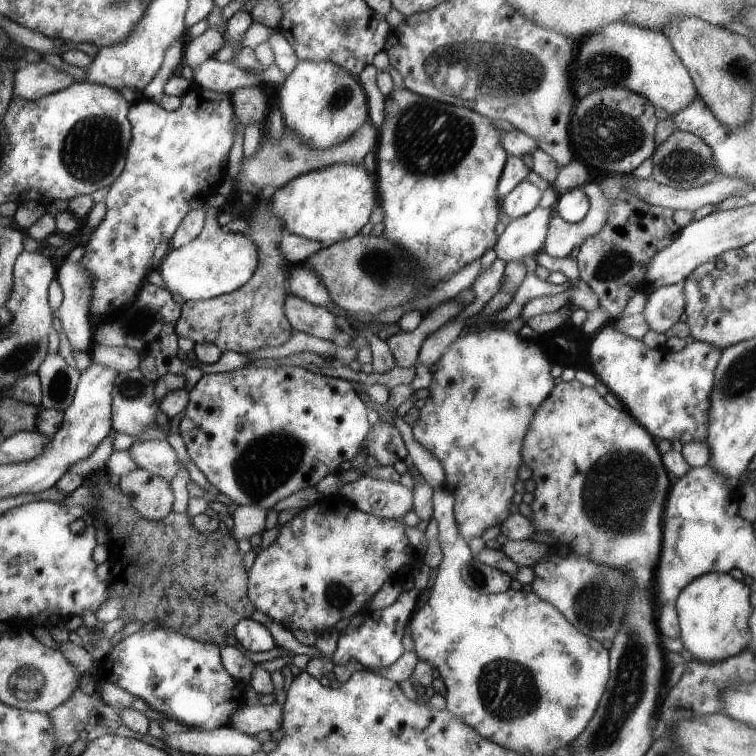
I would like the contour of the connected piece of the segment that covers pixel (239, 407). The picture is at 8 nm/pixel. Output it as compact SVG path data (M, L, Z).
M249 366L248 368L232 370L226 373L209 373L198 381L196 386L189 391L189 404L183 411L182 418L178 422L178 432L184 440L186 450L190 459L204 473L206 479L212 486L218 489L218 492L227 496L233 503L239 506L254 506L265 510L272 509L280 500L297 493L298 491L314 487L320 480L323 480L330 474L334 475L340 471L340 464L352 460L360 453L362 440L368 435L368 410L366 404L360 400L360 396L352 390L352 383L344 379L318 375L306 368L298 366L272 366L262 368Z

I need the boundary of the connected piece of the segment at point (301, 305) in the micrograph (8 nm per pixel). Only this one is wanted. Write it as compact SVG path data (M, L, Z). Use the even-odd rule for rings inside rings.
M295 295L286 296L284 314L286 320L291 322L293 333L306 332L318 339L330 341L339 332L334 314Z

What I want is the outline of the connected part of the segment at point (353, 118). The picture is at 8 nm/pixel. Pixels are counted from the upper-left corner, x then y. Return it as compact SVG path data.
M300 60L286 81L277 87L285 125L298 132L306 144L323 150L345 143L366 123L368 106L358 78L331 60Z

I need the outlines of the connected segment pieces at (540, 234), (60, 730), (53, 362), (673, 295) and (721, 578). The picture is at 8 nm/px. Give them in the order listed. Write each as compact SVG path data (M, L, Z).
M538 206L529 214L513 219L500 235L501 239L495 248L497 258L504 260L504 263L519 261L523 264L523 259L527 256L536 259L536 255L543 251L548 233L548 220L553 209L554 207Z
M80 688L74 690L74 696L72 696L66 704L62 704L62 706L56 708L56 710L52 710L52 712L50 712L50 718L52 718L52 721L54 722L54 728L56 728L58 734L58 744L61 744L61 746L68 745L70 747L71 744L74 744L75 741L80 739L92 741L103 735L117 735L138 738L138 740L142 740L142 742L146 742L146 744L152 744L156 748L167 748L160 739L157 739L148 733L146 735L138 736L130 730L130 728L127 728L122 724L122 720L118 718L116 709L106 704L106 702L104 702L104 700L97 694L92 696L84 694Z
M58 352L50 354L39 371L43 384L43 409L66 413L74 403L81 372Z
M682 280L674 285L658 288L648 294L648 300L642 310L648 330L662 334L680 321L680 316L684 314L684 306L686 306L684 284L685 280Z
M710 572L690 582L678 596L675 608L680 639L694 660L716 664L749 647L753 639L752 626L749 624L752 618L750 592L752 590L744 582L734 580L729 573Z

